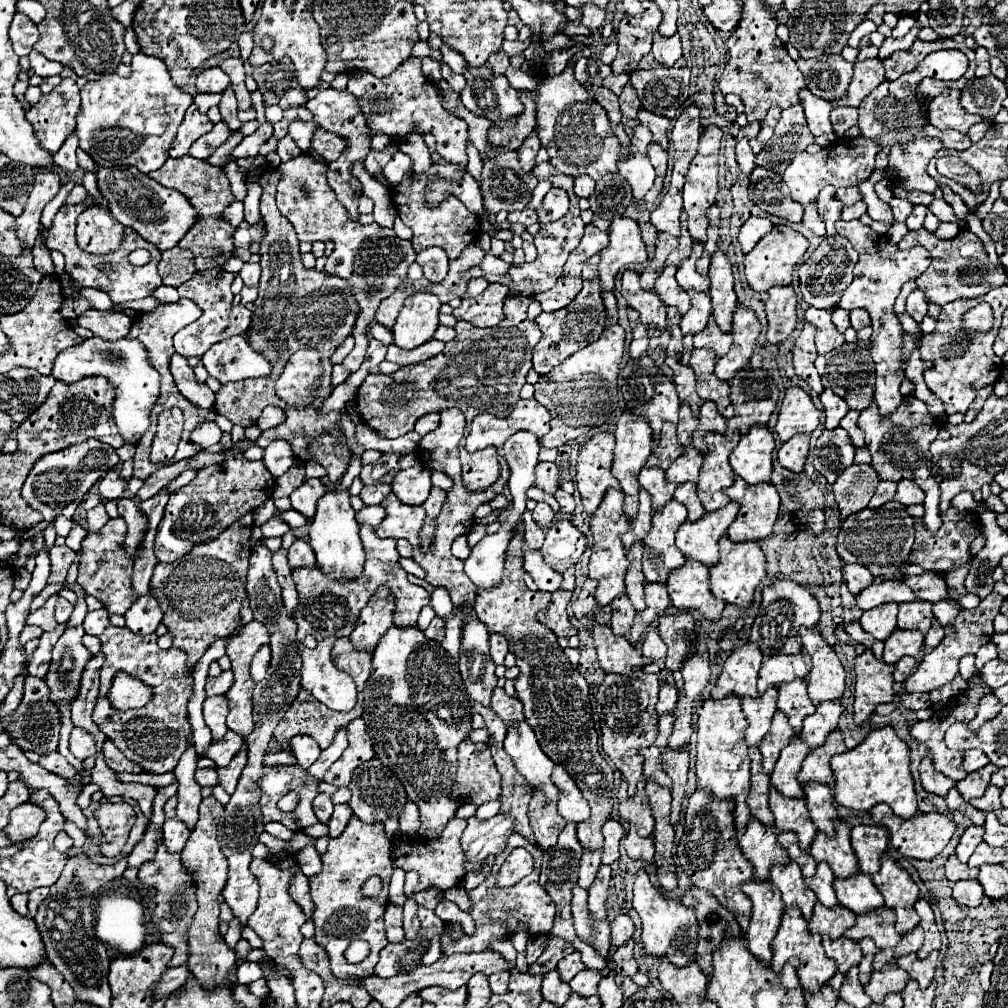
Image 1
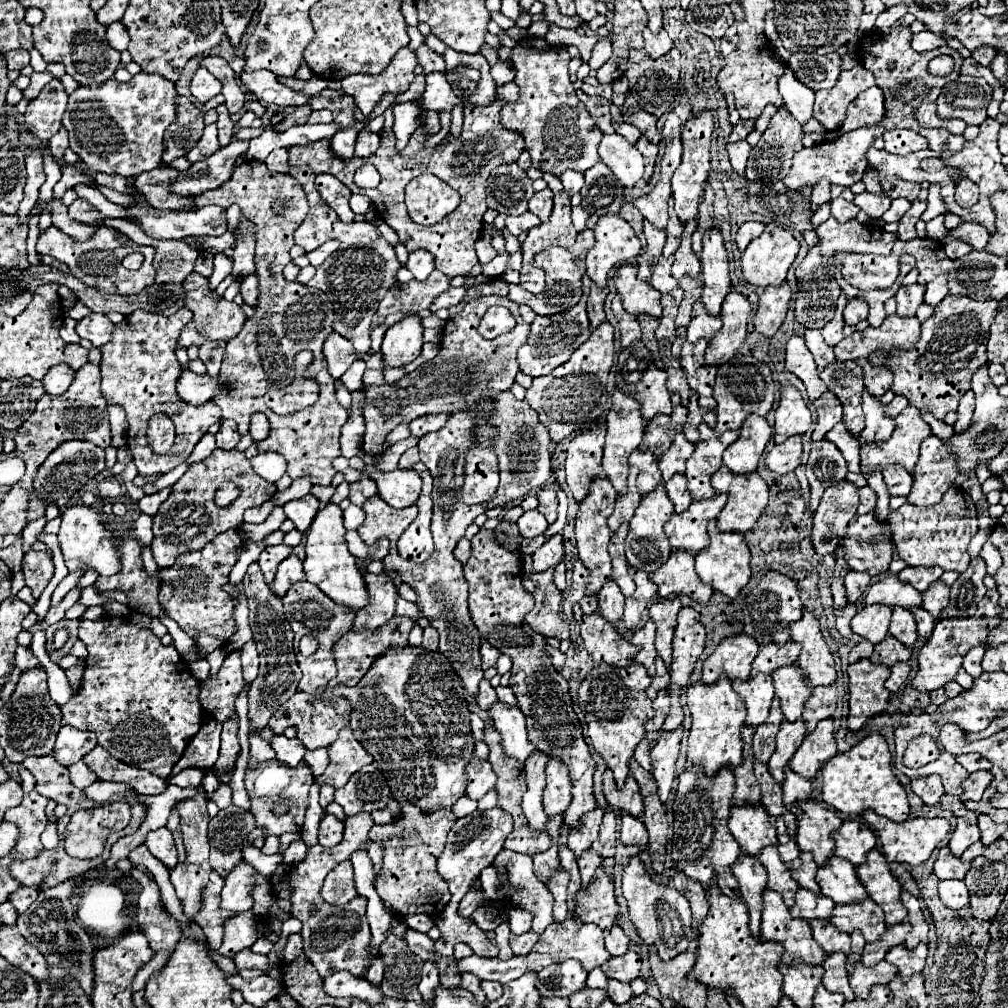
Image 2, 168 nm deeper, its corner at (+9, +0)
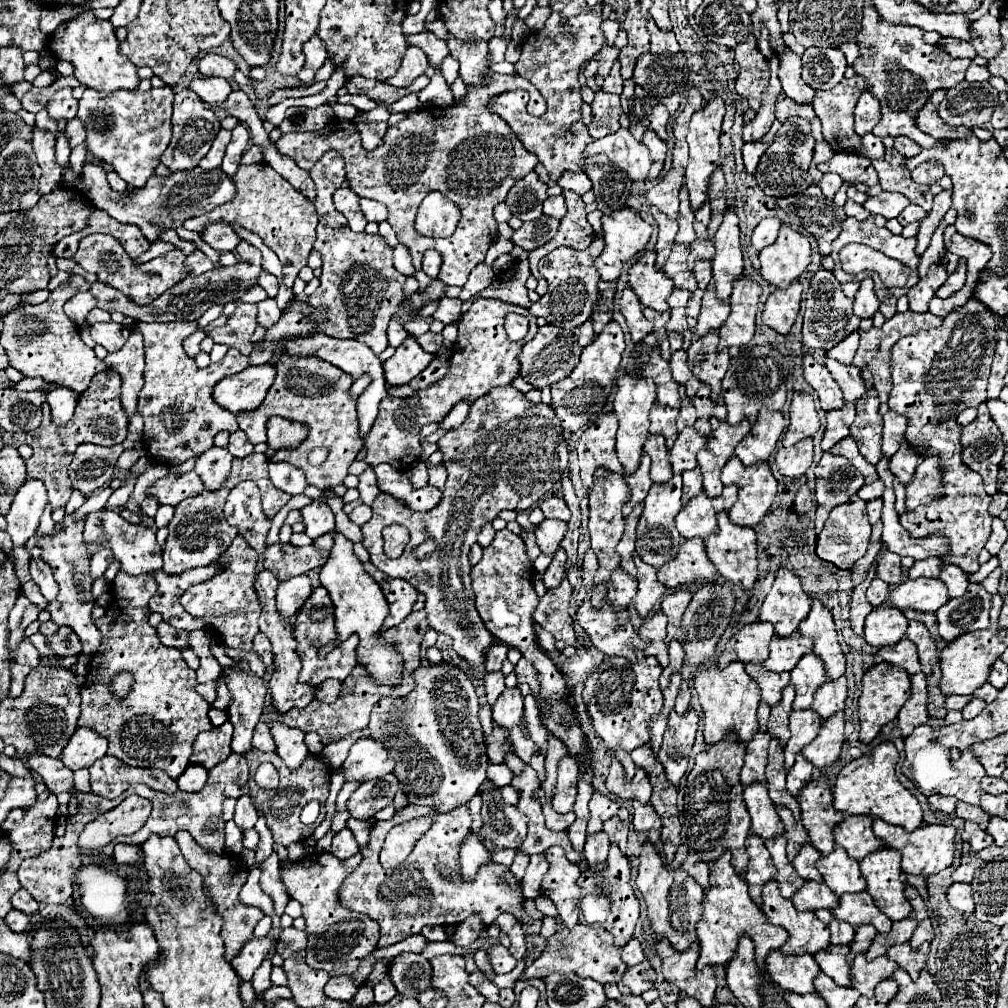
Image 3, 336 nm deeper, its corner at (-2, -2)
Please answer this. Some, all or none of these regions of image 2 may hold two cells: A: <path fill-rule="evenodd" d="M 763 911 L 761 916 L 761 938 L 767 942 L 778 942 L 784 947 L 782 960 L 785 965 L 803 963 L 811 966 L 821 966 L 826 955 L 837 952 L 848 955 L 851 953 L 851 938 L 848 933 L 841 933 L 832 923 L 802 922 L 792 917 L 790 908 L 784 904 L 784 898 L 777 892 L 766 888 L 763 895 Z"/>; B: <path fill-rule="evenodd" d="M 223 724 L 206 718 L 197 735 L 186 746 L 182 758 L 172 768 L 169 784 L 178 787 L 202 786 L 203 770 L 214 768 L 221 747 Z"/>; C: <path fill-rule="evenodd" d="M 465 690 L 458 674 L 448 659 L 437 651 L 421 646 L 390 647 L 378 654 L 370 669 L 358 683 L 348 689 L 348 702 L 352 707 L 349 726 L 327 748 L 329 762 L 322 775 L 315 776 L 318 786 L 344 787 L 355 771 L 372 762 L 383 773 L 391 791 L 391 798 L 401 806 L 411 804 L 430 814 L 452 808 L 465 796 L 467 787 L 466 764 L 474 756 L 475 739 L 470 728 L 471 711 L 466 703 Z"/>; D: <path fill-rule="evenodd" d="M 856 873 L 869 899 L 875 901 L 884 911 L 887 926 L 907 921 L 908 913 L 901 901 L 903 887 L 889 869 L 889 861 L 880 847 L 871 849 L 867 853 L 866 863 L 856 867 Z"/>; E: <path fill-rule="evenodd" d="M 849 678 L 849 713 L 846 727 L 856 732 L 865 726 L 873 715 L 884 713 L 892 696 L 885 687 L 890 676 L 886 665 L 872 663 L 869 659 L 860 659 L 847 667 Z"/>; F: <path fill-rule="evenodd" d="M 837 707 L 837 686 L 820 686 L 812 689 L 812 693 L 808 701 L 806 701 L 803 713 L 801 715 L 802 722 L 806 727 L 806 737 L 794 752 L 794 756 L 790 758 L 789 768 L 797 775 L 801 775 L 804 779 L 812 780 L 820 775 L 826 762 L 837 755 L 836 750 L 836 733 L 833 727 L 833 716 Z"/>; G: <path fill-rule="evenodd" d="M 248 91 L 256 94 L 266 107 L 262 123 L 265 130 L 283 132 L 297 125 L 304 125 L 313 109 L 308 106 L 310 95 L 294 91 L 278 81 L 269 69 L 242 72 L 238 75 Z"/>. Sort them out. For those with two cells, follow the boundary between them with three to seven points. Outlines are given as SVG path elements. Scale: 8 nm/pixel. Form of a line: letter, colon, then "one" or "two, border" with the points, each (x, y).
A: two, border (811, 923), (810, 928), (813, 940), (826, 954)
B: two, border (203, 769), (197, 767), (184, 768), (177, 775), (171, 777)
C: two, border (349, 725), (353, 736), (374, 761)
D: one
E: one
F: two, border (832, 718), (824, 718), (811, 732), (807, 733)
G: two, border (306, 104), (298, 106), (270, 105), (266, 108)

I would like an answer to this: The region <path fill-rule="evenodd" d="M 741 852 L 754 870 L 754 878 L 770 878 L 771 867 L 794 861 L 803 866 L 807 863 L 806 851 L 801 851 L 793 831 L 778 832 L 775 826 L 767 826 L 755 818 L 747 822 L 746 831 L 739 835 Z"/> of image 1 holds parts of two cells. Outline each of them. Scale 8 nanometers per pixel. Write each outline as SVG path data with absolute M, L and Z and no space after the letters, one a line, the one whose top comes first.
M755 818L747 822L746 831L739 835L741 852L747 857L754 870L754 878L770 878L771 867L791 862L788 852L778 841L779 832L775 826L767 826Z
M783 831L779 832L778 841L783 848L788 852L791 861L798 863L798 865L803 866L807 863L807 853L806 851L801 851L798 845L798 838L793 831Z

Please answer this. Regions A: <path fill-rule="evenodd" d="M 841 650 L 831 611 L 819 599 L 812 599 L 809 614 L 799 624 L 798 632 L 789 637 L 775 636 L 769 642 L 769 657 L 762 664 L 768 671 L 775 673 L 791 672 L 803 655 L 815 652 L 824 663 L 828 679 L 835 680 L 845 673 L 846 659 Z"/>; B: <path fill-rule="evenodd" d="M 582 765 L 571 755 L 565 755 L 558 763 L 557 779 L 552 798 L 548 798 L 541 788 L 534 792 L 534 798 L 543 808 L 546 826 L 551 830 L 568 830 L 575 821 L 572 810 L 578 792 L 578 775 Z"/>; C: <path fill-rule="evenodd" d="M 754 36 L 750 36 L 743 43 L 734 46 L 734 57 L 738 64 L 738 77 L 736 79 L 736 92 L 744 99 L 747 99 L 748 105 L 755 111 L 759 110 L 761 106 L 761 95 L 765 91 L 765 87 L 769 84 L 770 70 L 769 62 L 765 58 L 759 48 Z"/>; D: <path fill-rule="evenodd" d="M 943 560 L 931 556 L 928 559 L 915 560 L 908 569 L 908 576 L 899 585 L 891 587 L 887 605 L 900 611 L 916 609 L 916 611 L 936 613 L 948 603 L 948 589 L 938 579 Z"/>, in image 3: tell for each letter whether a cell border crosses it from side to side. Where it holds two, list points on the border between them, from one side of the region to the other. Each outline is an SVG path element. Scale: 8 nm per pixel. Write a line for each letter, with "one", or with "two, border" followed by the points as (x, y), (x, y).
A: two, border (797, 633), (808, 636), (812, 640), (813, 651)
B: two, border (552, 798), (551, 805), (558, 812), (565, 813), (568, 810), (572, 810)
C: one
D: two, border (906, 578), (922, 577), (937, 578)

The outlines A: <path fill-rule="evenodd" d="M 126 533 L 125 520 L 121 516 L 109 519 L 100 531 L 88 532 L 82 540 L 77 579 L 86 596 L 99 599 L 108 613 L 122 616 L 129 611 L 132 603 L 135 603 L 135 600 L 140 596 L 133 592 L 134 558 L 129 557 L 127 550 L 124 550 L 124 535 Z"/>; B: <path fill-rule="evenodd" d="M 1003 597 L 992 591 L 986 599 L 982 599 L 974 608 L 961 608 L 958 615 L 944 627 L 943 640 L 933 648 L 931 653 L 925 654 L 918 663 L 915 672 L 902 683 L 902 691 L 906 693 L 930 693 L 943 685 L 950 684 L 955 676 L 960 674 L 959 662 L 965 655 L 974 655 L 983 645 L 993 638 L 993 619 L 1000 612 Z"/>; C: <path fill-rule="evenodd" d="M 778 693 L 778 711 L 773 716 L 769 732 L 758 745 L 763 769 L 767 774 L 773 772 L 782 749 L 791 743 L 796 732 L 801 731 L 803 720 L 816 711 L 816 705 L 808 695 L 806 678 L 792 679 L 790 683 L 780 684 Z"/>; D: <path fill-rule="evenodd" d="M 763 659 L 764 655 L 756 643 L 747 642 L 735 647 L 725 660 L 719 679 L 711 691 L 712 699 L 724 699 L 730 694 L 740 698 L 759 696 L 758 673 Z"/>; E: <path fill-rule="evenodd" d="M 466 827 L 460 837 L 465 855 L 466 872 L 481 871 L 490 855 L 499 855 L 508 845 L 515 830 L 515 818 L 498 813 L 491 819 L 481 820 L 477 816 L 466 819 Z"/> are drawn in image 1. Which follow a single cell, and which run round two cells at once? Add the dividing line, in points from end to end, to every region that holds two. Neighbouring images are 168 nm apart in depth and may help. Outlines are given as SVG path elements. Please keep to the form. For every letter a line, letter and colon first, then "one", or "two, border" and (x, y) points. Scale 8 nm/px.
A: one
B: one
C: two, border (778, 711), (780, 710), (787, 717), (788, 724), (796, 731)
D: one
E: one

